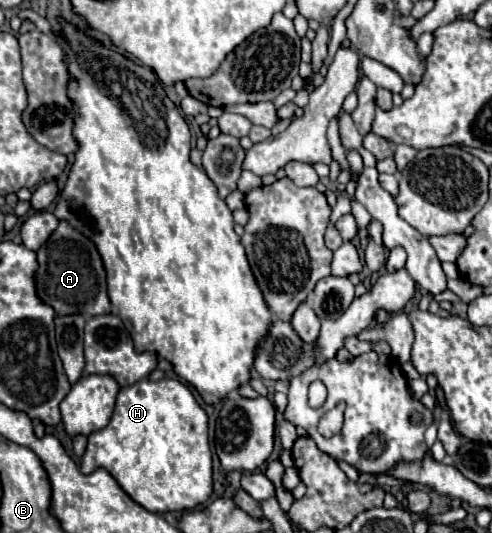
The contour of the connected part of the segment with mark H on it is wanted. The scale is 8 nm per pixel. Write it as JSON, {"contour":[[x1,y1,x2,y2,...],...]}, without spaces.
{"contour":[[140,380,128,388,122,388,118,398,116,398,116,410,112,414,112,420,106,428,102,430,96,430,88,436,88,446,86,446,86,452,82,456,82,462,80,462,80,470,84,474,90,474,98,468,106,468,116,480,118,484,124,488,124,492,134,500,138,502,140,506,144,506,146,510,150,512,158,512,158,514,164,514,164,512,180,512,180,510,190,510,190,508,196,508,198,504,204,504,210,494,212,494,212,452,210,452,210,446,208,446,208,416,206,412,198,406,198,402,194,400,192,392,178,380,158,380,158,382,150,382,150,380]]}

